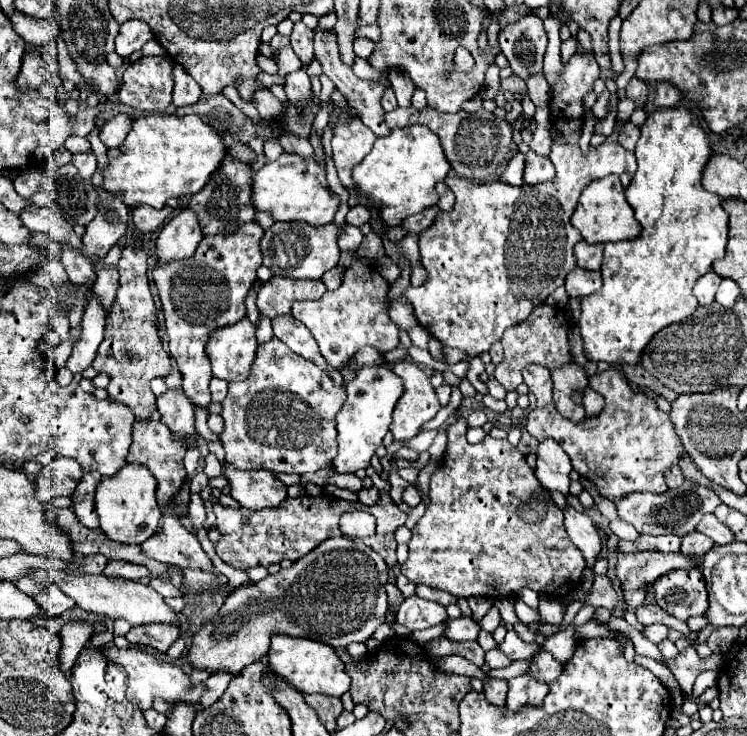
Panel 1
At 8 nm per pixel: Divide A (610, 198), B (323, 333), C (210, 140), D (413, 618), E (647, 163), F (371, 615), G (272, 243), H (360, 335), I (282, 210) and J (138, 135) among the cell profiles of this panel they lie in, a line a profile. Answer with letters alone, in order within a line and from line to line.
A
B H
C J
D
E
F
G
I

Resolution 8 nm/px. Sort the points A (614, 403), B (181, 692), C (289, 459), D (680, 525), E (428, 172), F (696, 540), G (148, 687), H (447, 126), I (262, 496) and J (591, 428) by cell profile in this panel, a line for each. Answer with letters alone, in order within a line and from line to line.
A J
B G
C
D
E
F
H
I

